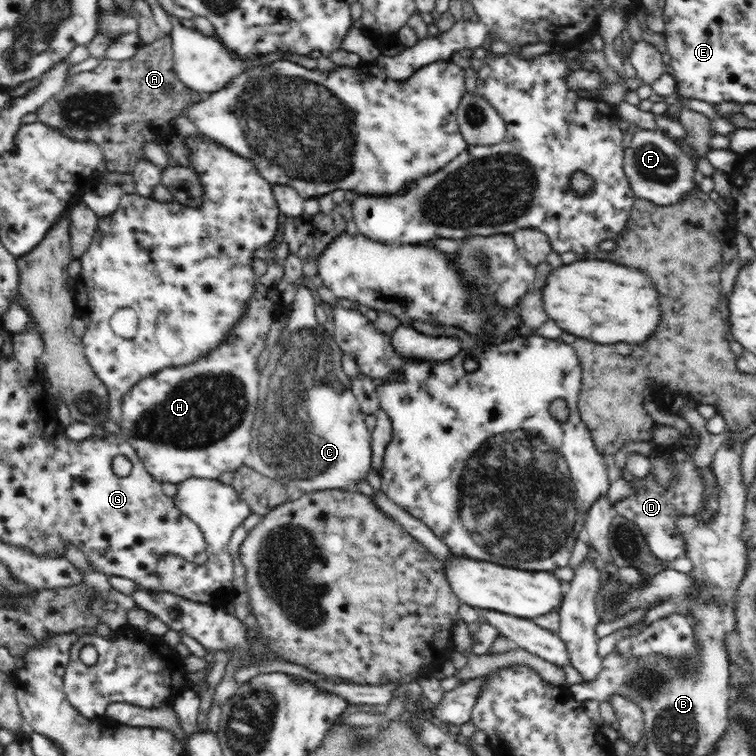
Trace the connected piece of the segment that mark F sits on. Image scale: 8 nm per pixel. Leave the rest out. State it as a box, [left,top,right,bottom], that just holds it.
[623,129,698,206]

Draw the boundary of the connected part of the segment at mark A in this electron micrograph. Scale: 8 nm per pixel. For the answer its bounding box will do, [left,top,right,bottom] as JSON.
[37,35,207,173]

